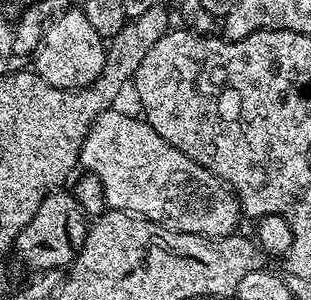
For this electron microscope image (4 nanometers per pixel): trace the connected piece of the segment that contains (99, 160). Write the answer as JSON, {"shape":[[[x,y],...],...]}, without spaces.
{"shape":[[[113,107],[106,110],[105,113],[100,114],[97,117],[92,129],[86,135],[86,139],[82,143],[82,151],[80,152],[79,164],[84,165],[93,173],[94,176],[100,180],[100,189],[104,192],[104,201],[109,210],[117,213],[131,213],[137,217],[144,217],[147,221],[152,221],[156,225],[161,225],[163,229],[173,229],[175,233],[197,233],[199,237],[210,237],[213,239],[219,239],[226,237],[237,232],[236,224],[242,221],[242,210],[240,208],[240,200],[236,197],[236,194],[220,180],[212,174],[206,167],[202,167],[194,159],[190,159],[182,151],[178,151],[178,147],[174,147],[170,143],[166,143],[166,139],[162,139],[162,135],[158,135],[158,131],[154,131],[154,127],[150,127],[148,122],[141,119],[139,116],[127,117],[124,113],[119,113],[119,108]]]}

